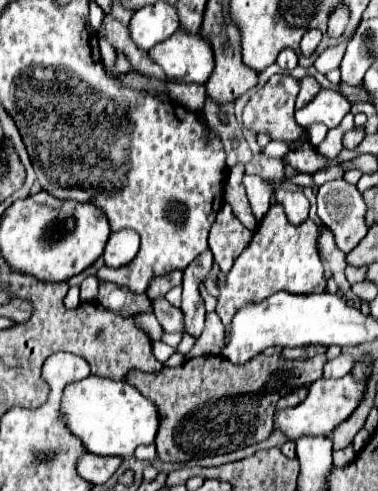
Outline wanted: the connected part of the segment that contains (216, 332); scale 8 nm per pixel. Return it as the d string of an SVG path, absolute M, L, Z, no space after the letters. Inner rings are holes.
M274 204L264 220L258 224L258 230L248 248L236 258L232 270L226 276L226 282L220 282L220 296L216 306L218 314L206 314L206 328L200 334L196 346L186 354L186 360L194 356L218 355L224 347L224 326L232 328L232 318L238 308L250 302L262 302L276 290L288 290L294 294L326 292L324 266L318 254L318 238L325 229L327 228L324 225L319 228L312 220L292 226L286 220L284 208L280 204Z

